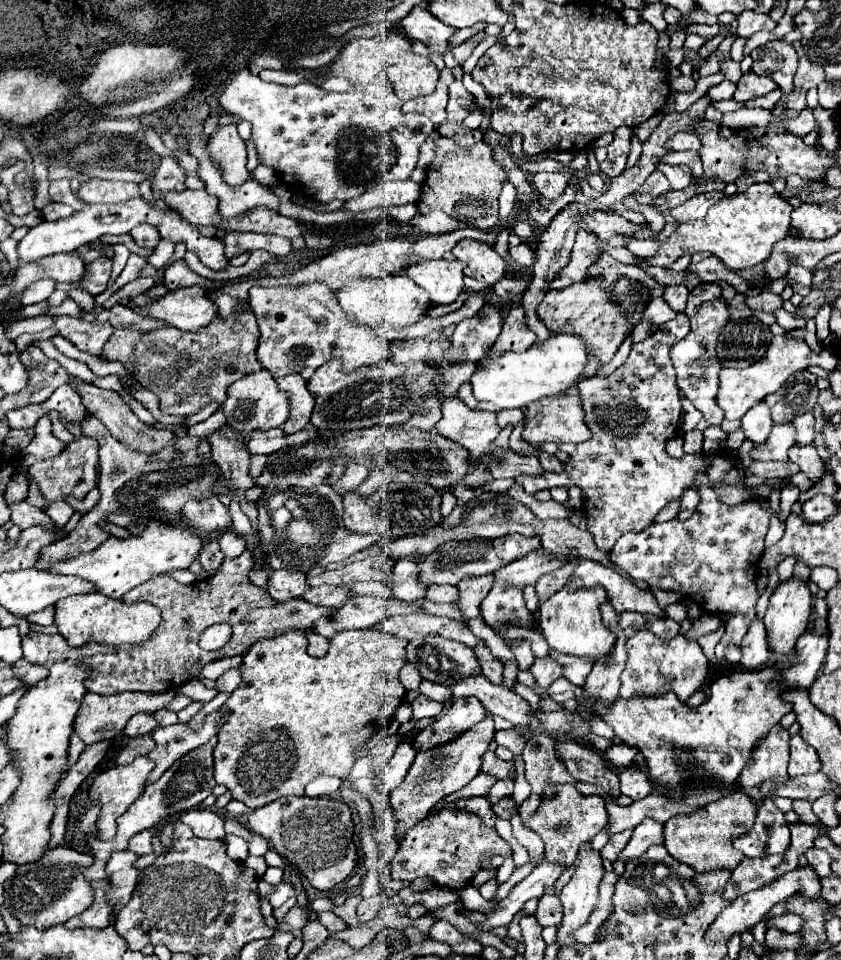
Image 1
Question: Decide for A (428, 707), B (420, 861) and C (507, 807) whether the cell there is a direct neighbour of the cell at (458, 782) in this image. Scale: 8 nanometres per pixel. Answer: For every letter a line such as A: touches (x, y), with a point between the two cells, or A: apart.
A: apart
B: touches (412, 827)
C: apart

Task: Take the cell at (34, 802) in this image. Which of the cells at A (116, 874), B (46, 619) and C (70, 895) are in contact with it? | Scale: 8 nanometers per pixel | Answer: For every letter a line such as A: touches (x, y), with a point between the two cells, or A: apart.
A: apart
B: apart
C: touches (33, 861)

